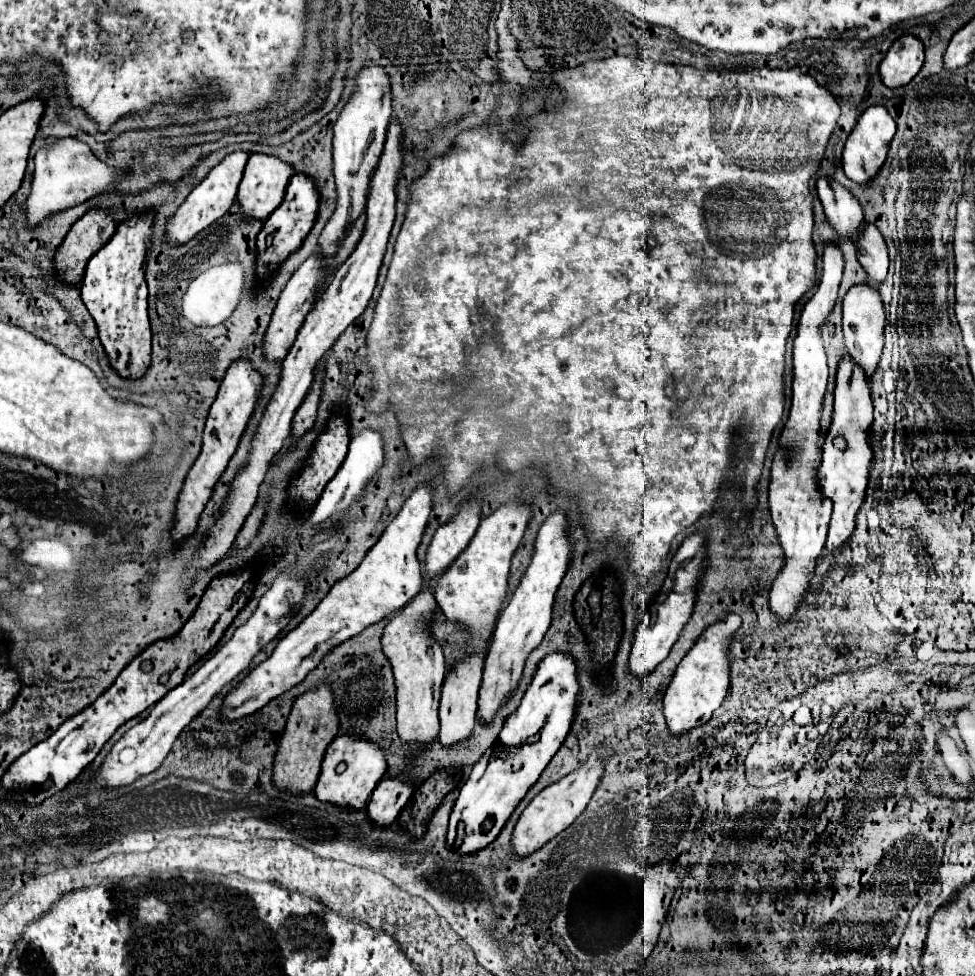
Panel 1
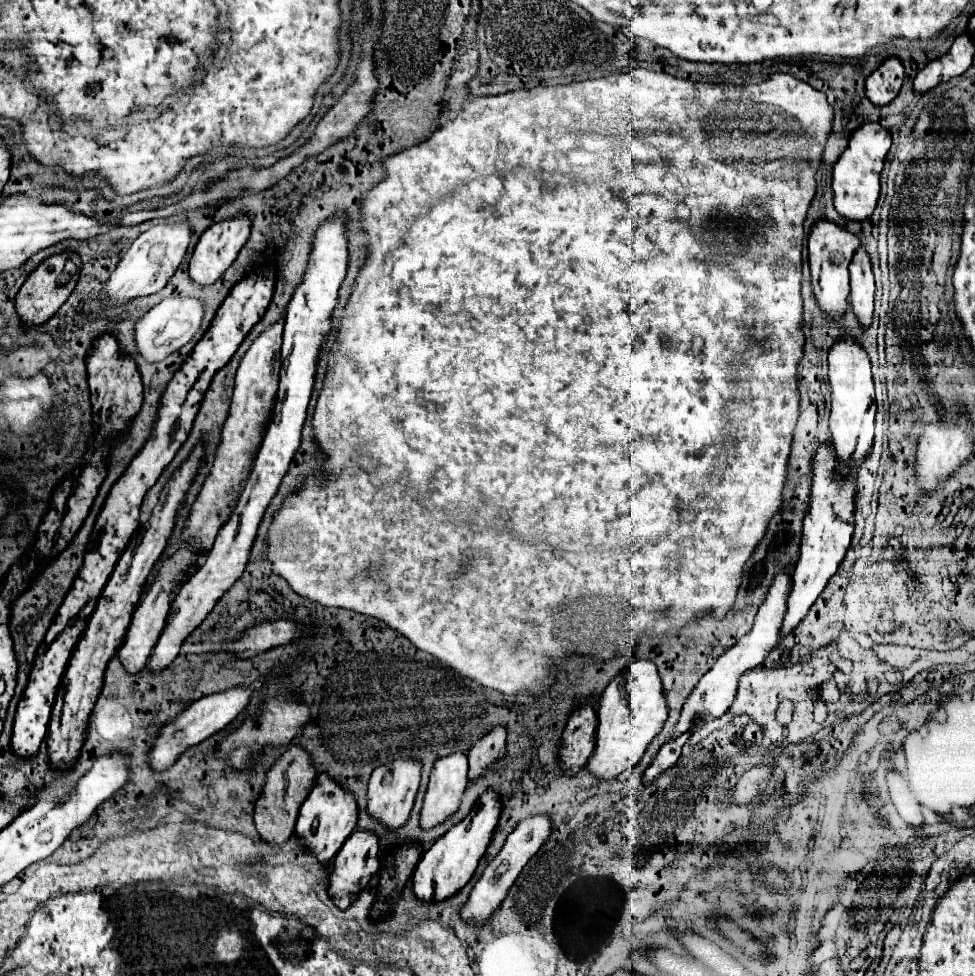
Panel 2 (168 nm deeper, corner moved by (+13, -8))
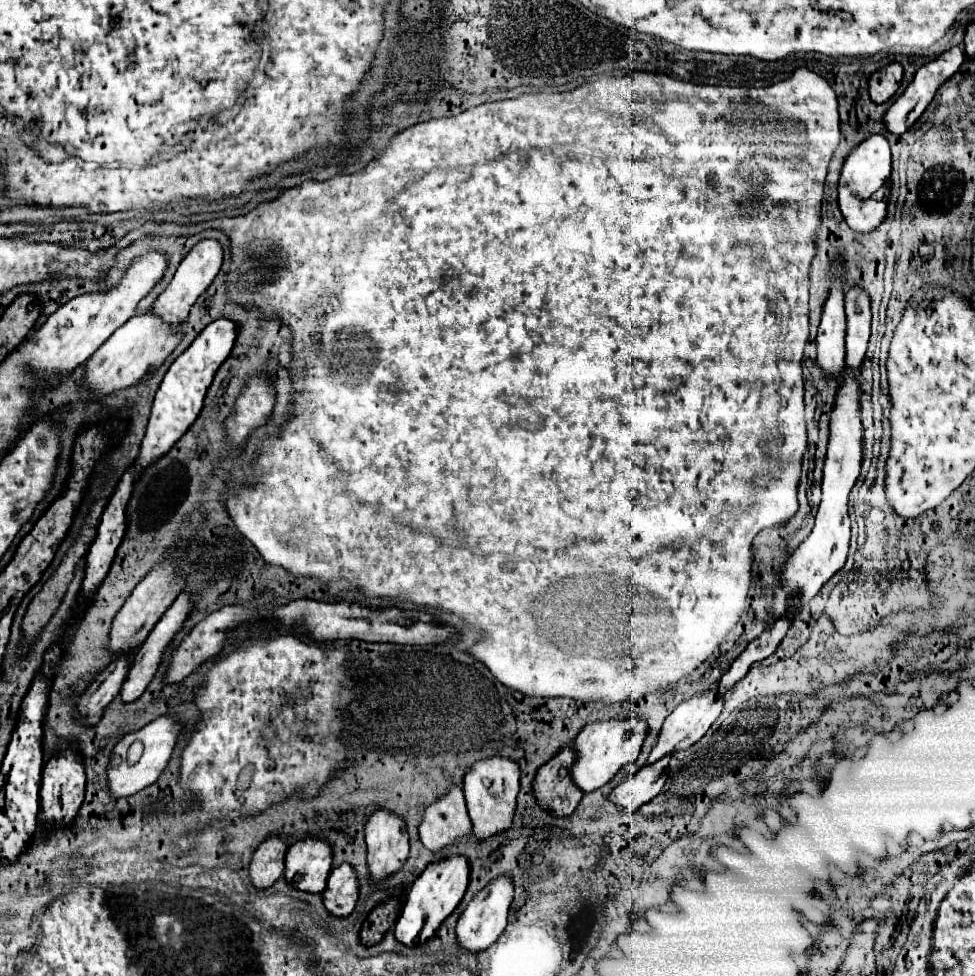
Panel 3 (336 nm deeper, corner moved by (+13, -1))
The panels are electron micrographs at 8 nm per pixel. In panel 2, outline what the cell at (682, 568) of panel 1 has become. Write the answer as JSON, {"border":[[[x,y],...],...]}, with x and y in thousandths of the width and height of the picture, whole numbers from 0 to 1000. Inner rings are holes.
{"border":[[[650,677],[634,696],[628,696],[619,706],[613,720],[613,745],[611,745],[611,774],[603,780],[603,788],[615,798],[628,798],[644,786],[650,786],[661,774],[665,761],[679,747],[685,735],[679,700],[671,677]]]}

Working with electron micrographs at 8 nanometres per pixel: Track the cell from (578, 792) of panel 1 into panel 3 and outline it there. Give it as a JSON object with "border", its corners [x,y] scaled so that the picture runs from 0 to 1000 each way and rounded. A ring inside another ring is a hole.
{"border":[[[509,900],[509,904],[505,904],[505,908],[496,910],[476,932],[476,936],[470,943],[468,949],[468,963],[470,969],[478,975],[496,975],[501,973],[517,955],[519,951],[519,939],[521,939],[521,930],[525,924],[525,906],[521,904],[521,900]]]}

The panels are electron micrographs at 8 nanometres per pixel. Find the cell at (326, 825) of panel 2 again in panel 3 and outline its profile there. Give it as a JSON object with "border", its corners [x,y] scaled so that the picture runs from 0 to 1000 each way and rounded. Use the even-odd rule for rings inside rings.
{"border":[[[304,863],[293,873],[291,900],[310,914],[328,916],[341,891],[341,871],[330,863]]]}

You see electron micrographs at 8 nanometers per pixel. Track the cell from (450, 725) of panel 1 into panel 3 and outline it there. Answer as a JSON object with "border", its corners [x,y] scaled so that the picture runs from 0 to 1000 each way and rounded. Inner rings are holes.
{"border":[[[464,805],[451,822],[439,826],[431,844],[431,861],[441,873],[451,873],[472,861],[478,861],[482,852],[484,842],[480,838],[472,805]]]}

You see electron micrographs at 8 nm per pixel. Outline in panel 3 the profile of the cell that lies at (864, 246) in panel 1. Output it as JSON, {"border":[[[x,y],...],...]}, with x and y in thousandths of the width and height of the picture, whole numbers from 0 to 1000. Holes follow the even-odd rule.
{"border":[[[872,295],[866,303],[868,318],[868,375],[882,377],[892,344],[892,305],[884,295]]]}

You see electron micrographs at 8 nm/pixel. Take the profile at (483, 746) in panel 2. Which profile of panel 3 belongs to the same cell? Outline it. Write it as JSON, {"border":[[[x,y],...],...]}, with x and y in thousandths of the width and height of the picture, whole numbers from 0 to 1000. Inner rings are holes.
{"border":[[[513,775],[490,781],[478,793],[476,816],[478,816],[482,840],[486,844],[486,855],[490,859],[490,863],[496,863],[496,861],[505,859],[507,855],[515,855],[525,848],[525,836],[529,832],[529,814],[533,807],[531,799],[533,799],[531,783],[521,777],[513,777]]]}

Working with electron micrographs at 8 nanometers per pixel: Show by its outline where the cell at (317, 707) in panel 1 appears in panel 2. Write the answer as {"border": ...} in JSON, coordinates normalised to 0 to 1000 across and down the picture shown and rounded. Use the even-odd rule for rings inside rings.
{"border":[[[299,763],[281,780],[281,784],[273,790],[273,800],[263,821],[263,831],[261,831],[261,843],[269,860],[283,864],[283,866],[289,866],[295,862],[295,858],[302,853],[306,829],[316,817],[322,804],[322,798],[324,798],[322,780],[310,763]]]}

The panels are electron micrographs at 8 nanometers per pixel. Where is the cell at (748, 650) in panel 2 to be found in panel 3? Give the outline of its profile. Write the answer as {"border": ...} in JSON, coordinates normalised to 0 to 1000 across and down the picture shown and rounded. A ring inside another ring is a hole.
{"border":[[[730,703],[726,709],[716,711],[710,717],[702,717],[699,721],[695,721],[691,725],[691,730],[681,738],[677,752],[675,752],[675,760],[669,764],[669,770],[667,770],[663,783],[671,783],[681,775],[689,775],[695,768],[708,766],[712,760],[716,760],[726,750],[726,746],[734,740],[734,736],[741,730],[741,723],[743,723],[743,715],[738,715],[738,719],[734,719],[734,707],[736,707],[736,703]]]}

